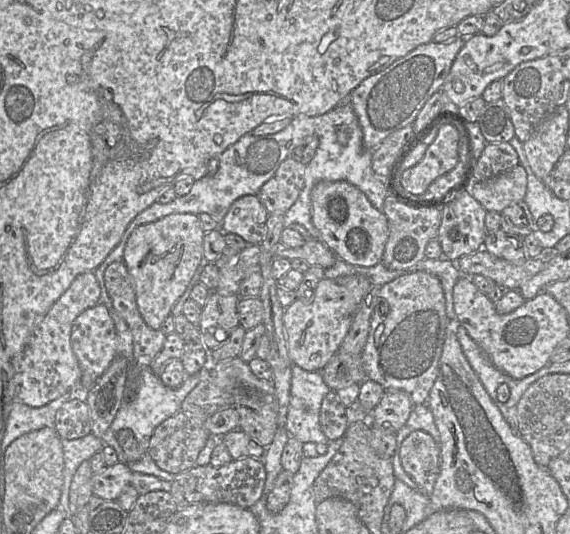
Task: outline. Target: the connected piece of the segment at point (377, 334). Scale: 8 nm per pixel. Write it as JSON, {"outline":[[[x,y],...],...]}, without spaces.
{"outline":[[[409,271],[376,289],[376,304],[370,321],[370,330],[362,350],[366,378],[377,382],[385,390],[406,392],[414,405],[427,402],[430,389],[438,373],[451,319],[446,314],[445,293],[440,280],[426,271]]]}

